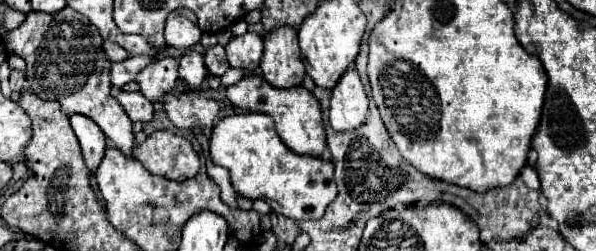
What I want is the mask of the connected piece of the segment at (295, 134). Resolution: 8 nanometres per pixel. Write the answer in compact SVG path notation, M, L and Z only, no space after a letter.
M247 76L239 80L233 86L227 86L227 98L233 106L239 106L249 112L263 112L269 114L275 120L277 134L281 140L297 154L309 154L309 156L323 156L323 150L327 148L325 140L325 126L323 126L323 114L319 100L305 90L303 86L295 88L273 88L259 76Z

